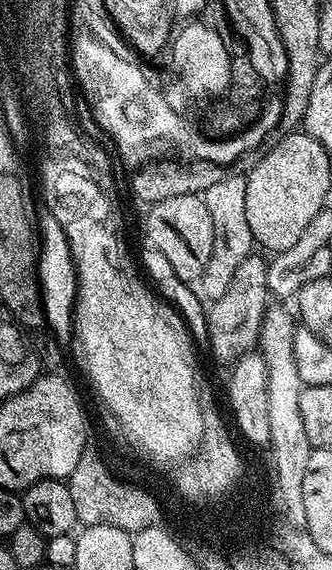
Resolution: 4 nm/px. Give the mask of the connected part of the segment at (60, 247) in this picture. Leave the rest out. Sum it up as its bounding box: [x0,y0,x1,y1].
[36,200,78,347]

